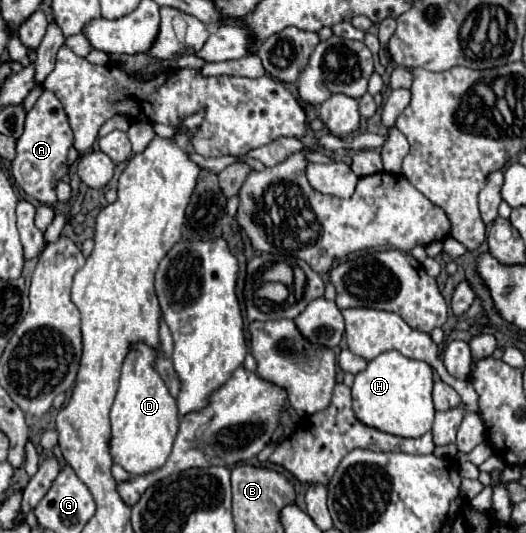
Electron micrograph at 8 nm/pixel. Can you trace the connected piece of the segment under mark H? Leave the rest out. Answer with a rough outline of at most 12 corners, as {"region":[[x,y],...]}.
{"region":[[380,353],[352,385],[356,419],[398,437],[432,429],[432,367]]}

